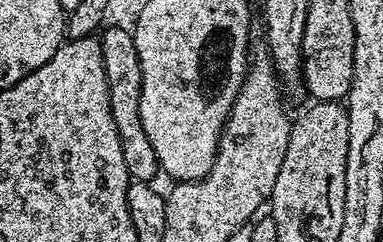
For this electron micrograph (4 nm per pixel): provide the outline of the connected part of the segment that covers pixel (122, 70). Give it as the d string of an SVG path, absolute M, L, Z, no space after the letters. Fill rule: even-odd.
M123 28L102 29L98 37L99 45L103 48L105 74L109 82L111 95L111 109L113 118L117 122L117 134L121 138L121 150L125 154L127 175L132 181L154 181L155 175L160 175L159 159L153 150L153 142L149 142L149 134L145 134L145 126L141 122L141 88L143 74L141 72L141 58L137 54L137 42L130 31Z

